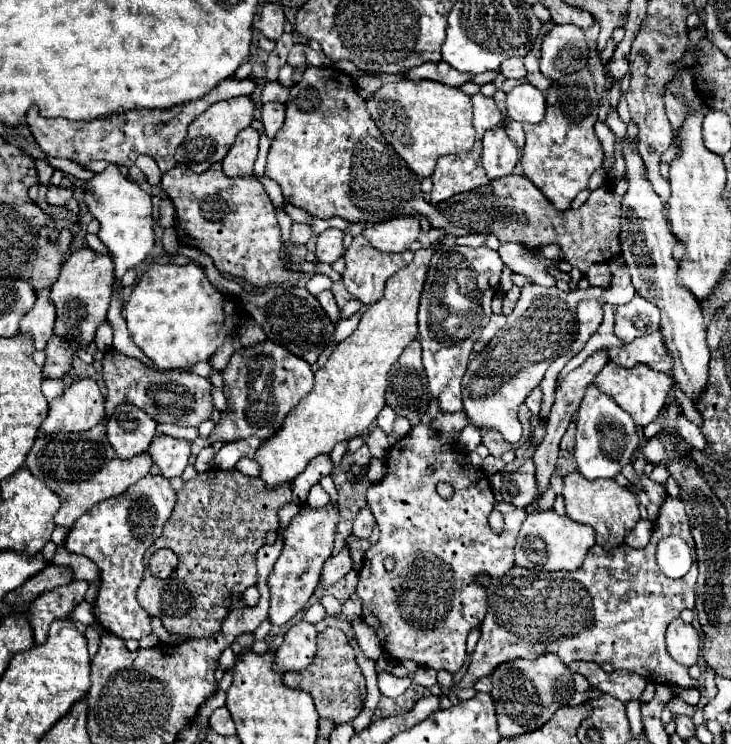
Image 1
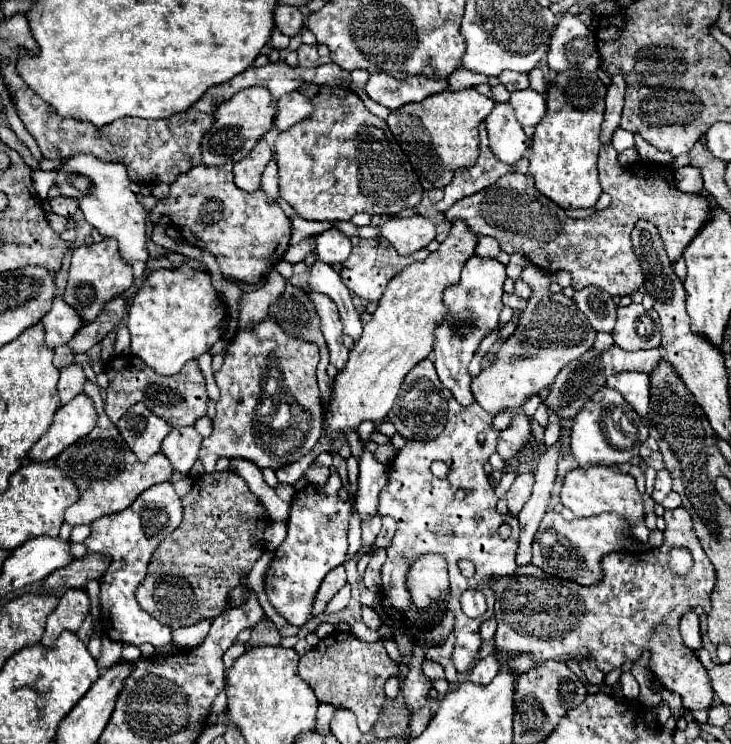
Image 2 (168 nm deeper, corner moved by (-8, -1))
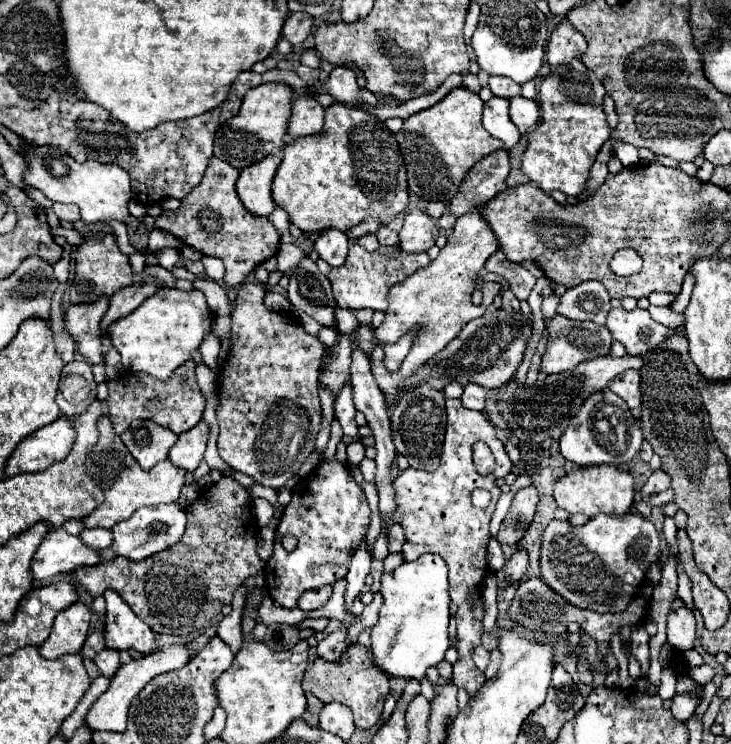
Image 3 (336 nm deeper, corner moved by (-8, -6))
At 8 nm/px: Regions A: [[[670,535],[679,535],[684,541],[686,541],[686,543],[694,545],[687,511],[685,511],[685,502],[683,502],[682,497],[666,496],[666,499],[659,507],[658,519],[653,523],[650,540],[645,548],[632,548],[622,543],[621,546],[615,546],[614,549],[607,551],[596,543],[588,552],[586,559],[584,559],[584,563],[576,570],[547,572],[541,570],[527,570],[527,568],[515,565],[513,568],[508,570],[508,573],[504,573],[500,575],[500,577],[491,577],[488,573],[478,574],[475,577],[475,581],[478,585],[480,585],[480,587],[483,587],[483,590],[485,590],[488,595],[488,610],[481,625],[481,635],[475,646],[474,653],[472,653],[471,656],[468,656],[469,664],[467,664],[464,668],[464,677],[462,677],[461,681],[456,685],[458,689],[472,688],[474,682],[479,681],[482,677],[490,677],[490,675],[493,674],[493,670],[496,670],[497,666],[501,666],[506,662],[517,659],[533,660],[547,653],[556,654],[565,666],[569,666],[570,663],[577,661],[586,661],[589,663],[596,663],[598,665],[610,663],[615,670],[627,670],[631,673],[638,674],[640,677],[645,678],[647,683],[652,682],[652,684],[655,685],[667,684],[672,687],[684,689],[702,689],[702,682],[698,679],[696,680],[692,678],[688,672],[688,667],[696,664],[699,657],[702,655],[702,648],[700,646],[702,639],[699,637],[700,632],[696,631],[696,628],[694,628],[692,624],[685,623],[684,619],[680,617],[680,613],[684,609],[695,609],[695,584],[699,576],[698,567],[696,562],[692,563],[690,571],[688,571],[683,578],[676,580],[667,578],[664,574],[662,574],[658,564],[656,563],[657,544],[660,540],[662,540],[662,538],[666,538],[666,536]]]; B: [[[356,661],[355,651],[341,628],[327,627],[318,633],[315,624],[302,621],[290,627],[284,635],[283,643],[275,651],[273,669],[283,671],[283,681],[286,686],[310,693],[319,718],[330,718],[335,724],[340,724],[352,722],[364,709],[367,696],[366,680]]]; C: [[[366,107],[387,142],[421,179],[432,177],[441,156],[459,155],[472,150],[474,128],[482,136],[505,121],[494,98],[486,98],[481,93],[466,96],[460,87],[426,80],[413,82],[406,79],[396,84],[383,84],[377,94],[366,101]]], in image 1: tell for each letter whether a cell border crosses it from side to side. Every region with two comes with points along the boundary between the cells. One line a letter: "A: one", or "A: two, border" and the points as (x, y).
A: two, border (679, 617), (667, 627), (664, 640), (668, 653), (677, 662), (687, 667)
B: two, border (318, 633), (316, 635), (316, 651), (311, 662), (303, 669), (283, 673)
C: two, border (471, 97), (472, 125), (474, 127)

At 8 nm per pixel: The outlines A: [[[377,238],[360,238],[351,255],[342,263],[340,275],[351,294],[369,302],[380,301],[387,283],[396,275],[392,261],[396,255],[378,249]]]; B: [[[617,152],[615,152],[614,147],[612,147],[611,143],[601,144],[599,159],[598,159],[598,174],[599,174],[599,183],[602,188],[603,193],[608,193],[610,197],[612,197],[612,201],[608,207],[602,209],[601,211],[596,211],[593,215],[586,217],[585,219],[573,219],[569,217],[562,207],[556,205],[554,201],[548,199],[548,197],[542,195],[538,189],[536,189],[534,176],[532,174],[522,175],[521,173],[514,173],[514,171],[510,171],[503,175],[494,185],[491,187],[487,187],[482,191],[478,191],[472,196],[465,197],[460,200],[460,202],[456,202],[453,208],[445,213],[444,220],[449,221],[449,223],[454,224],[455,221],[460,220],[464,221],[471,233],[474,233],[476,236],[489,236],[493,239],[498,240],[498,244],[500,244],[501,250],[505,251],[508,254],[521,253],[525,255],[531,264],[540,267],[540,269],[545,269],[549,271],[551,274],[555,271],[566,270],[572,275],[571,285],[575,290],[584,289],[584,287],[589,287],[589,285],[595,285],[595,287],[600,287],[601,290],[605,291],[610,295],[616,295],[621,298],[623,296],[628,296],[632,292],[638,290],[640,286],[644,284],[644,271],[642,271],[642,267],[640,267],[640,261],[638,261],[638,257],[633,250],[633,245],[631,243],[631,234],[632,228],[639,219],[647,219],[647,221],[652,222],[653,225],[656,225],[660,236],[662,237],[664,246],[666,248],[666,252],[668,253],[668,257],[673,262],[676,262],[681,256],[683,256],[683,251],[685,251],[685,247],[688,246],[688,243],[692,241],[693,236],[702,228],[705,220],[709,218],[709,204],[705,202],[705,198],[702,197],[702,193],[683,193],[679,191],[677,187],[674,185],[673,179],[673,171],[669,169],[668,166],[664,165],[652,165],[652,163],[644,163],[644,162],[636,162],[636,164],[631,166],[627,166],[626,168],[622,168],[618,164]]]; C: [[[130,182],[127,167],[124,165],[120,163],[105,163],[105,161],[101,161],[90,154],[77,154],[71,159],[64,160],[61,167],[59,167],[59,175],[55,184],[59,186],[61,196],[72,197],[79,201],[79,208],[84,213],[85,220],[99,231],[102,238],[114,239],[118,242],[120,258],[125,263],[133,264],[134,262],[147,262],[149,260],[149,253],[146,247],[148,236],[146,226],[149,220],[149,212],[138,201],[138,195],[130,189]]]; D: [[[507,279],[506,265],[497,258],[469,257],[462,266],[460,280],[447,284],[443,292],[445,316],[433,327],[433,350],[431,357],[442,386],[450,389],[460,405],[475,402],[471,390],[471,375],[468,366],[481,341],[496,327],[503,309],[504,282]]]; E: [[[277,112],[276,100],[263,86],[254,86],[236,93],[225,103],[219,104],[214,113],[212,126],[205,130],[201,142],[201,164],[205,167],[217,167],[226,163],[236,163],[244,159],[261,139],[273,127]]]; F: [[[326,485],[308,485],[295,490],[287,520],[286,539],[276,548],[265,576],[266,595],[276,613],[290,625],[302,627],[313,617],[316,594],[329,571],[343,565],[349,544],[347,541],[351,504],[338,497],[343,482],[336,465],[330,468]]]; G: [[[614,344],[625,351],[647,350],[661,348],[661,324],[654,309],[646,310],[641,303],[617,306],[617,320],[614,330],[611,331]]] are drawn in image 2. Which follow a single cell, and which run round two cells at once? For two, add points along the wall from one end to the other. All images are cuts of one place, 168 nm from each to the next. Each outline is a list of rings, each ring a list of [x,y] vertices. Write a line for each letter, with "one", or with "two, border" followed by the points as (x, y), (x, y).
A: one
B: one
C: one
D: one
E: one
F: one
G: one

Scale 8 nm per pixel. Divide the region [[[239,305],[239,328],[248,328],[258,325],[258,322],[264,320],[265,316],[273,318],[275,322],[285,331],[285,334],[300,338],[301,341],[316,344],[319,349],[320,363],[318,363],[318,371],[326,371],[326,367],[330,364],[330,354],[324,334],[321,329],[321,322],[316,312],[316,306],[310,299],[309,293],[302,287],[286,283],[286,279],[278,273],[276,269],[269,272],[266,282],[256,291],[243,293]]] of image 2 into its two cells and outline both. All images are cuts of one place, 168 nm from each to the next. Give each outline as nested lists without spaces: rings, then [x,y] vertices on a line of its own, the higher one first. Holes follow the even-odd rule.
[[[276,269],[269,272],[266,282],[256,291],[243,293],[239,305],[239,328],[258,325],[258,322],[269,316],[269,308],[277,297],[284,292],[286,279]]]
[[[287,283],[276,302],[269,308],[269,318],[285,331],[285,334],[301,341],[316,344],[319,349],[318,371],[326,371],[330,354],[316,306],[309,293],[302,287]]]

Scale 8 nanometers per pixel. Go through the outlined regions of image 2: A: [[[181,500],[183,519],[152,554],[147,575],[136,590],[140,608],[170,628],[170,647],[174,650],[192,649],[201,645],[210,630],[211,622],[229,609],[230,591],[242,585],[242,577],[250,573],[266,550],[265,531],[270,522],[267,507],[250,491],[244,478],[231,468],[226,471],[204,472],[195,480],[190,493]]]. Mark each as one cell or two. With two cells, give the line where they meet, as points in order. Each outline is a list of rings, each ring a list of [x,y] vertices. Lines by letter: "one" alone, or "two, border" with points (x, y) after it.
A: two, border (210, 622), (205, 619), (171, 630)

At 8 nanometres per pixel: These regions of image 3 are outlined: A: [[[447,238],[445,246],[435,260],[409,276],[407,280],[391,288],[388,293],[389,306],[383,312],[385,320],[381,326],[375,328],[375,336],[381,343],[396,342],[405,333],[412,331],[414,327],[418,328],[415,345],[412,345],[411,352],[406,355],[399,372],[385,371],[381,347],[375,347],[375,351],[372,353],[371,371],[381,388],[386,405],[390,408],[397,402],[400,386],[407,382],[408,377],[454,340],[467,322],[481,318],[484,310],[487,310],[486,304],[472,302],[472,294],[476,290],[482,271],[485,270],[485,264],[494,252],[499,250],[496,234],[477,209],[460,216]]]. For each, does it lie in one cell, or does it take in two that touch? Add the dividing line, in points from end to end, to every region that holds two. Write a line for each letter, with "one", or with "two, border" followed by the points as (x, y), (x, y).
A: one

